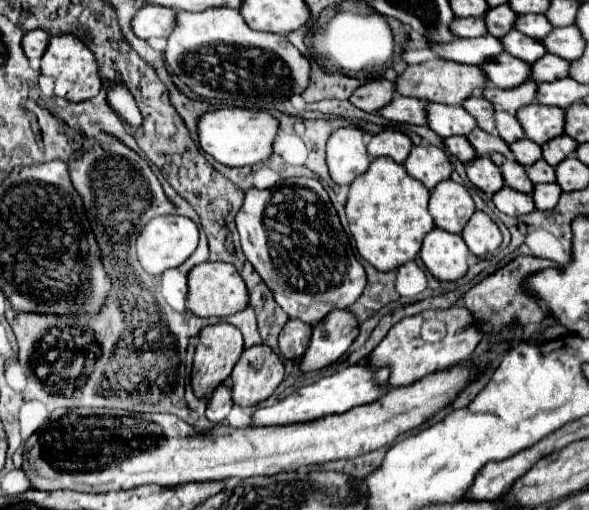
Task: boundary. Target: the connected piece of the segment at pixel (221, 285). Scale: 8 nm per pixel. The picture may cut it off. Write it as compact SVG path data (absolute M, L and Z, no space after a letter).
M204 262L188 272L188 302L186 308L196 316L230 316L250 304L250 294L238 270L228 262Z

